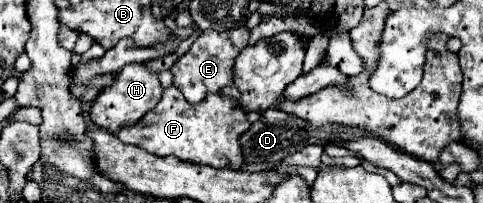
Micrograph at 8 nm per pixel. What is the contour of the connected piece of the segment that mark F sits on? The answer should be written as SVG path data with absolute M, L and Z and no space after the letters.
M174 88L162 92L160 102L134 126L124 126L116 136L126 142L140 146L154 156L176 156L178 160L192 164L206 164L212 168L240 170L244 154L240 148L240 136L250 128L242 108L236 108L236 100L222 98L220 94L208 94L200 104L190 104Z

